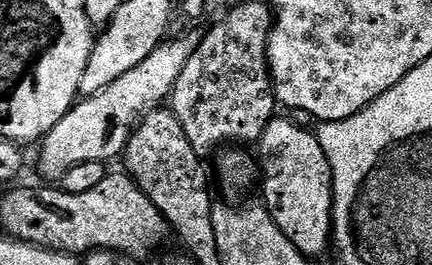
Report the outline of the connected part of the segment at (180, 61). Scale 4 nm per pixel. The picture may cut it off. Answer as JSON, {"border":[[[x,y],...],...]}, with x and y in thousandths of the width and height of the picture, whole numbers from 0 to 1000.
{"border":[[[440,117],[421,140],[391,143],[370,166],[366,185],[347,200],[347,215],[329,230],[329,242],[315,245],[299,275],[287,275],[282,291],[264,306],[262,321],[250,325],[231,355],[201,362],[169,392],[153,442],[144,442],[144,453],[134,457],[134,472],[125,487],[116,487],[116,502],[104,509],[97,528],[93,547],[97,551],[93,562],[93,660],[102,675],[95,679],[134,683],[171,619],[245,615],[252,611],[250,600],[264,600],[271,589],[275,596],[289,574],[296,528],[326,442],[387,385],[417,275],[435,238],[435,223],[461,177],[465,143],[463,117]]]}

